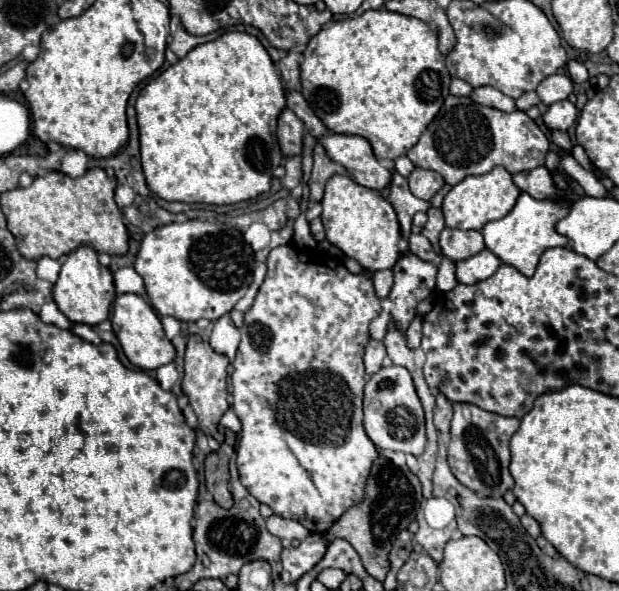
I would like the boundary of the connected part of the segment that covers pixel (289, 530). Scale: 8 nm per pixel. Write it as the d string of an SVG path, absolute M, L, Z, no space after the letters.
M270 516L266 520L266 528L270 534L274 534L278 538L286 538L286 540L302 540L308 536L308 530L300 522L280 518L280 516Z

